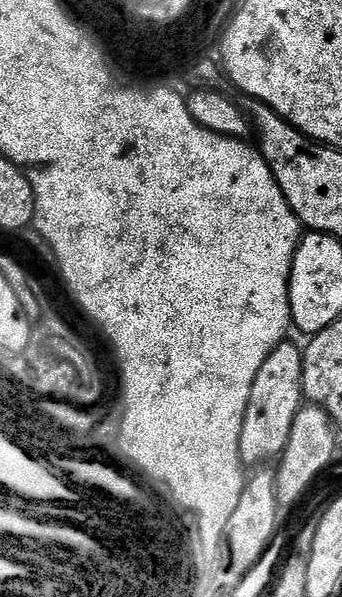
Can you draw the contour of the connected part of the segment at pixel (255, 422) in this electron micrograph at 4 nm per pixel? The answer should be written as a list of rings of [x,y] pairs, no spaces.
[[[284,340],[261,364],[257,371],[257,380],[253,380],[253,392],[249,392],[249,408],[245,408],[245,424],[241,430],[241,444],[239,445],[239,455],[244,467],[259,468],[270,463],[270,458],[278,459],[283,453],[289,440],[289,432],[293,432],[293,420],[297,412],[305,404],[303,396],[303,352],[297,345],[294,346],[291,340]]]

